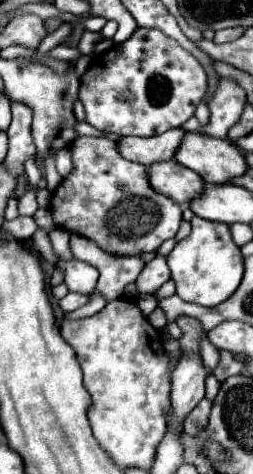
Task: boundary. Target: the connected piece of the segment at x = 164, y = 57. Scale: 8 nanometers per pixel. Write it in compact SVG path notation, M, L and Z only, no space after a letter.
M138 27L130 39L96 59L82 75L80 85L80 101L90 125L108 133L138 137L182 127L194 115L204 93L206 73L202 65L162 31L144 27Z

